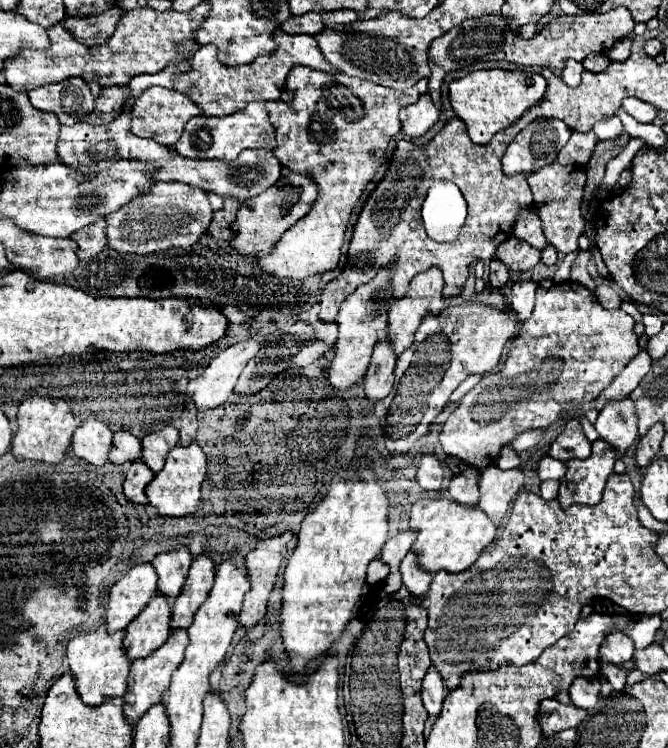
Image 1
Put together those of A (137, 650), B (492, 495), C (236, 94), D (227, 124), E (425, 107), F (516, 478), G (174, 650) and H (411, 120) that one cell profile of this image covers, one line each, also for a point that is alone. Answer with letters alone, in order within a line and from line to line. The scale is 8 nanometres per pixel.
A
B F
C
D
E H
G

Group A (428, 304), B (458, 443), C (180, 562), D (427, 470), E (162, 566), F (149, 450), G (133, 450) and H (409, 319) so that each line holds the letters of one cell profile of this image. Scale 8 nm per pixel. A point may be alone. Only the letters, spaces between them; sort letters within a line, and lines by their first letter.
A H
B
C E
D
F
G

